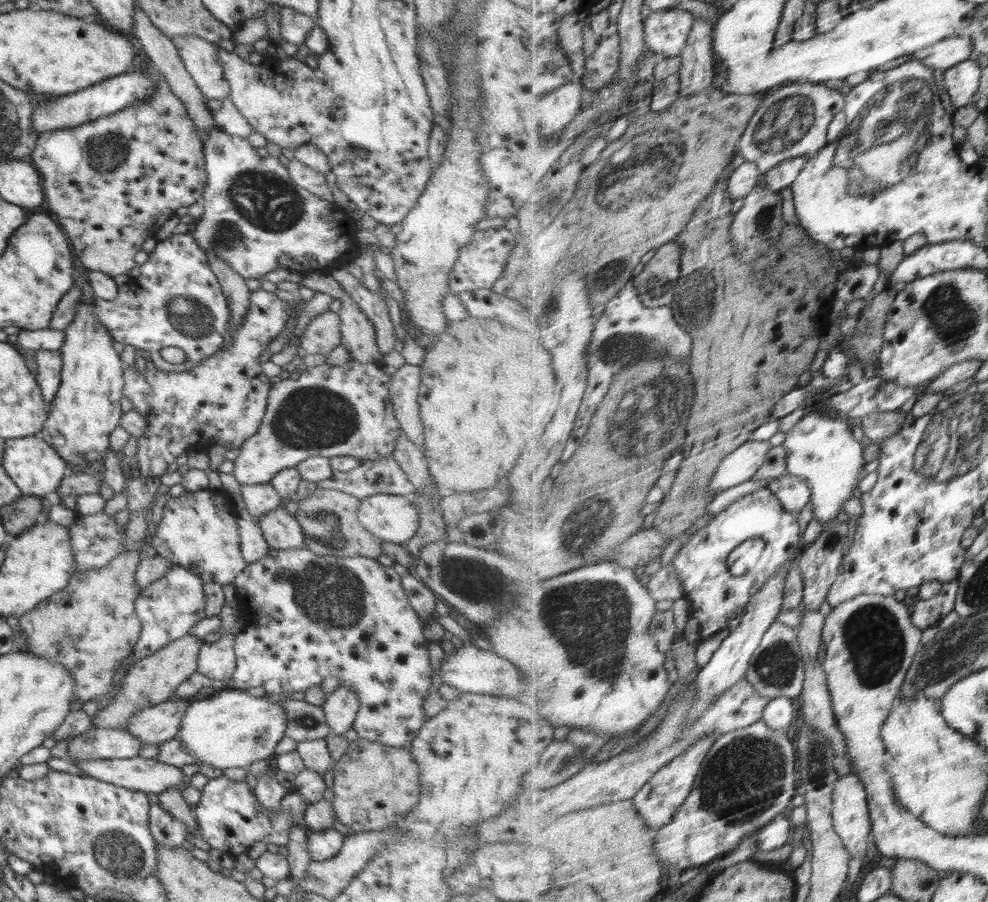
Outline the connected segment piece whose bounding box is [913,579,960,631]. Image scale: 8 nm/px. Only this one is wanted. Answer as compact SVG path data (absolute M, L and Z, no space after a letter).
M960 580L944 584L943 590L932 599L921 599L913 612L914 625L922 631L934 628L944 622L952 612L960 596Z

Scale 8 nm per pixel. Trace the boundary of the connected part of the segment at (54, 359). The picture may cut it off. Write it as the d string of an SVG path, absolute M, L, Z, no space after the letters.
M36 351L37 375L35 380L40 388L42 398L47 404L54 400L61 382L62 357L60 351Z

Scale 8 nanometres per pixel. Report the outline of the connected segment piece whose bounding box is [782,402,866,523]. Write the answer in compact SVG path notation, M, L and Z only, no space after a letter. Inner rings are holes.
M819 402L810 407L802 422L787 433L782 444L788 453L790 474L802 477L812 487L815 519L823 523L842 517L842 514L848 517L844 504L855 497L854 491L865 468L864 446L862 441L856 440L852 429L845 416L827 412Z

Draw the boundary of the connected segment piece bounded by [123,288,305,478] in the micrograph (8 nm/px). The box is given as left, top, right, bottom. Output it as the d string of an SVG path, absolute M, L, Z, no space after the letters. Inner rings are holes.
M262 288L252 291L249 301L250 304L242 322L231 334L228 348L218 350L212 356L202 359L196 366L182 372L166 372L160 370L148 359L143 371L138 371L135 364L123 367L125 383L123 396L132 401L133 410L143 416L147 422L146 430L138 437L138 452L136 454L139 462L138 468L140 468L138 478L163 475L168 464L180 461L180 458L190 449L199 449L201 446L206 448L216 442L220 446L236 450L247 438L258 432L258 427L265 415L270 388L269 377L262 372L258 357L268 349L273 338L280 335L288 319L296 318L298 320L305 302L298 298L297 309L292 309L275 293Z

